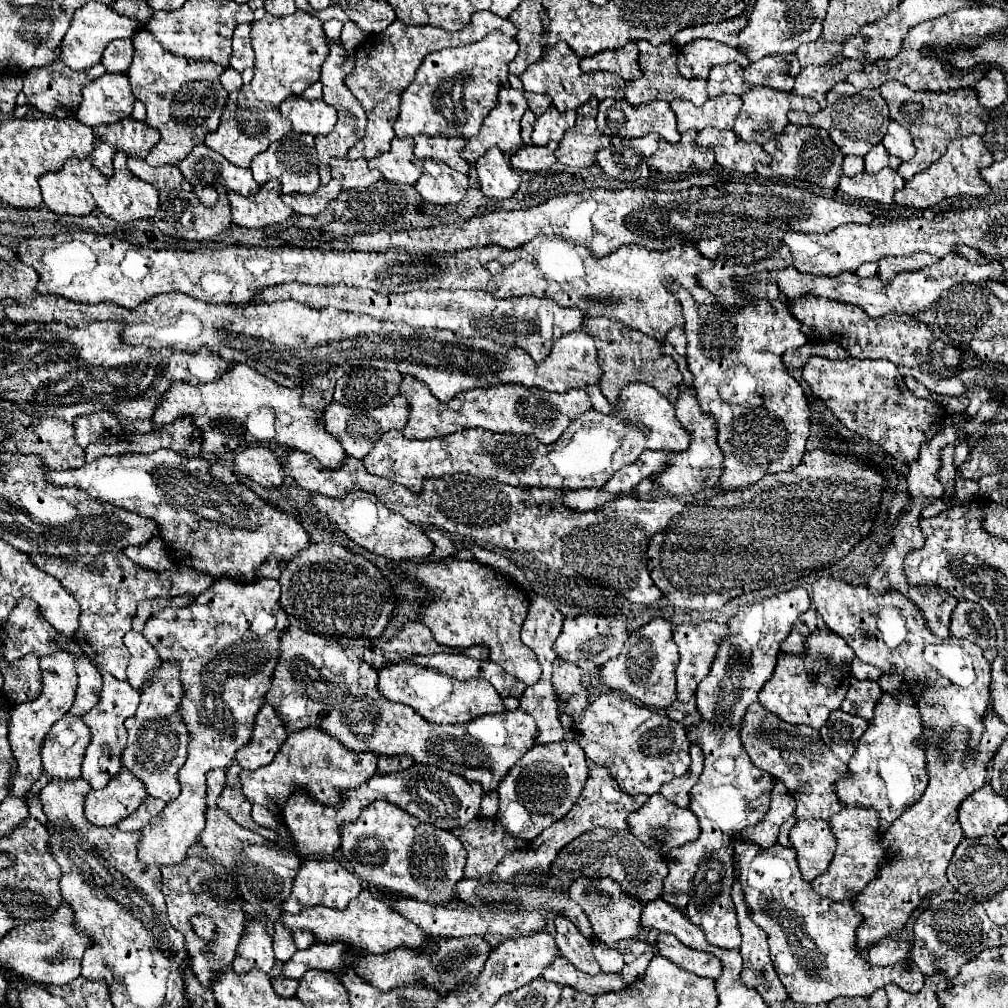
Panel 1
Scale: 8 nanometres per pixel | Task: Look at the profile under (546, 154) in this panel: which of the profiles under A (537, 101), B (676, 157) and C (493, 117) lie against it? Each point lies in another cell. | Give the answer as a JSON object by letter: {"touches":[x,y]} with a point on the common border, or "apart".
{"A":"apart","B":"apart","C":{"touches":[516,150]}}

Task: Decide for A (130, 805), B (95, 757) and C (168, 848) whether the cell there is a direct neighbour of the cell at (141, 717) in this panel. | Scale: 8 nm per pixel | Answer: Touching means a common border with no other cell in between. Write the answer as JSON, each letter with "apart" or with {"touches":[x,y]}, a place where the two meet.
{"A":{"touches":[138,778]},"B":{"touches":[126,730]},"C":{"touches":[184,723]}}

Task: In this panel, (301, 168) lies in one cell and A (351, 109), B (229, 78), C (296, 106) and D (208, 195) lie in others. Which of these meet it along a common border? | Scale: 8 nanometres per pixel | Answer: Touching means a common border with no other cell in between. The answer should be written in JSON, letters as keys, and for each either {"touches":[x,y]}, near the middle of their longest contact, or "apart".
{"A":{"touches":[316,150]},"B":"apart","C":{"touches":[300,132]},"D":{"touches":[254,178]}}

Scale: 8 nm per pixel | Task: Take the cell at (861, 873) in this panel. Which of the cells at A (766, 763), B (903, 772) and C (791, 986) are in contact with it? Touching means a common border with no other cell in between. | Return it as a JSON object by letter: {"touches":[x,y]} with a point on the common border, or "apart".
{"A":{"touches":[835,813]},"B":{"touches":[871,808]},"C":{"touches":[828,896]}}

